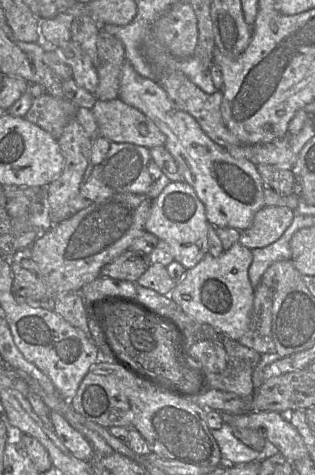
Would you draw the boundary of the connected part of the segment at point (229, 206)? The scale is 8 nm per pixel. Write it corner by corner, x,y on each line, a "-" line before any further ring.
125,59
121,68
119,98
145,114
165,135
164,147
175,159
183,181
191,185
205,206
206,218
216,228
248,228
255,214
265,207
264,187
257,165
231,156
211,140
196,119
180,110
154,80
138,74

